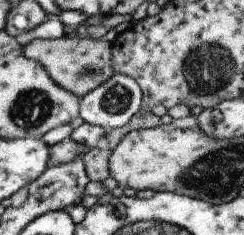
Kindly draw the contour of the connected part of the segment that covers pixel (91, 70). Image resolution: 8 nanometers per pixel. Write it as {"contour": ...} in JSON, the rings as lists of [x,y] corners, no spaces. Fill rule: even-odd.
{"contour":[[[65,35],[56,39],[32,39],[24,45],[23,53],[27,59],[37,60],[58,87],[74,93],[80,99],[115,73],[112,66],[112,45],[108,41],[84,39],[78,35],[74,38]]]}

